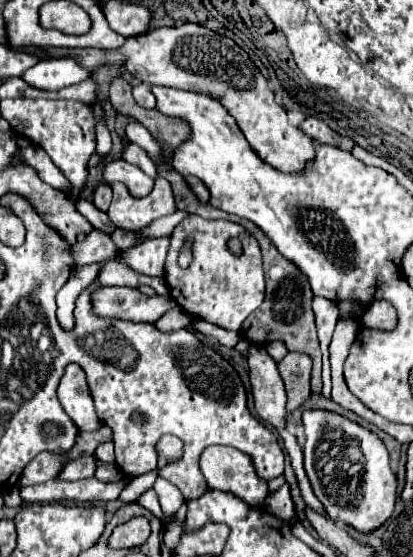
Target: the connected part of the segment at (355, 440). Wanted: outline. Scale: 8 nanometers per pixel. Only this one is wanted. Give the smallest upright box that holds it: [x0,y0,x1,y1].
[303,409,397,531]

